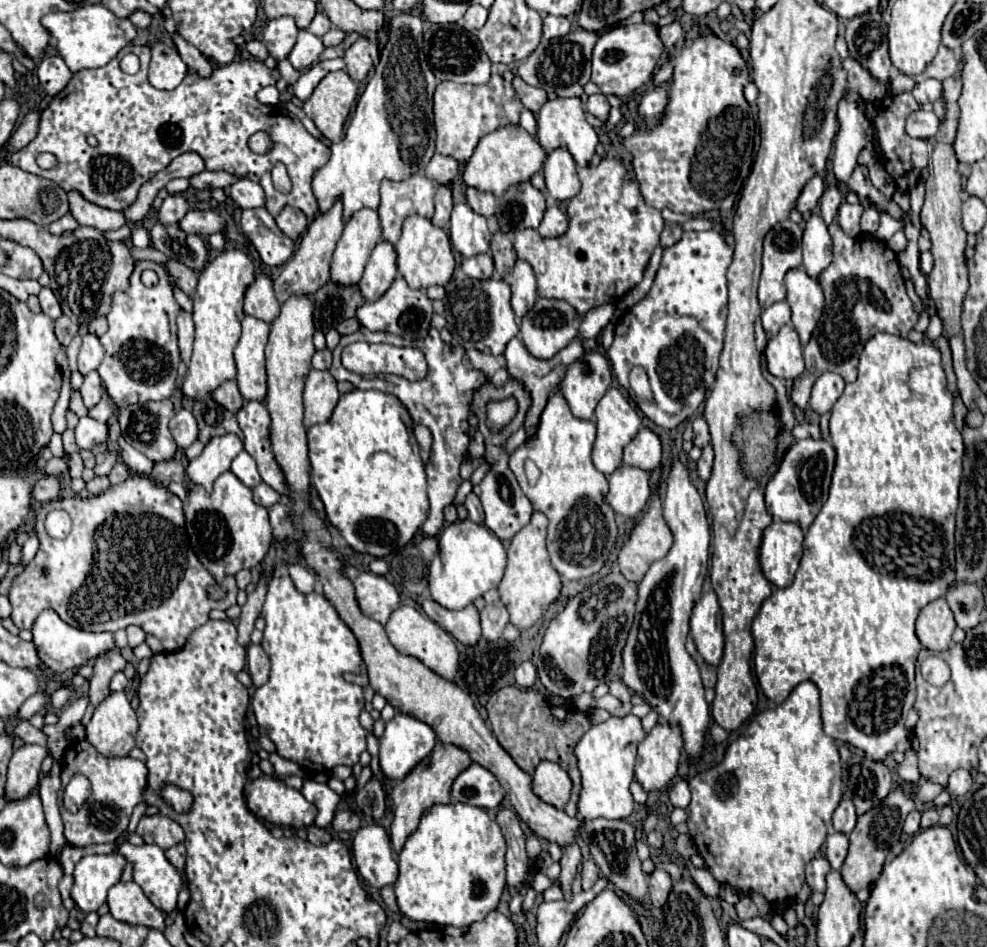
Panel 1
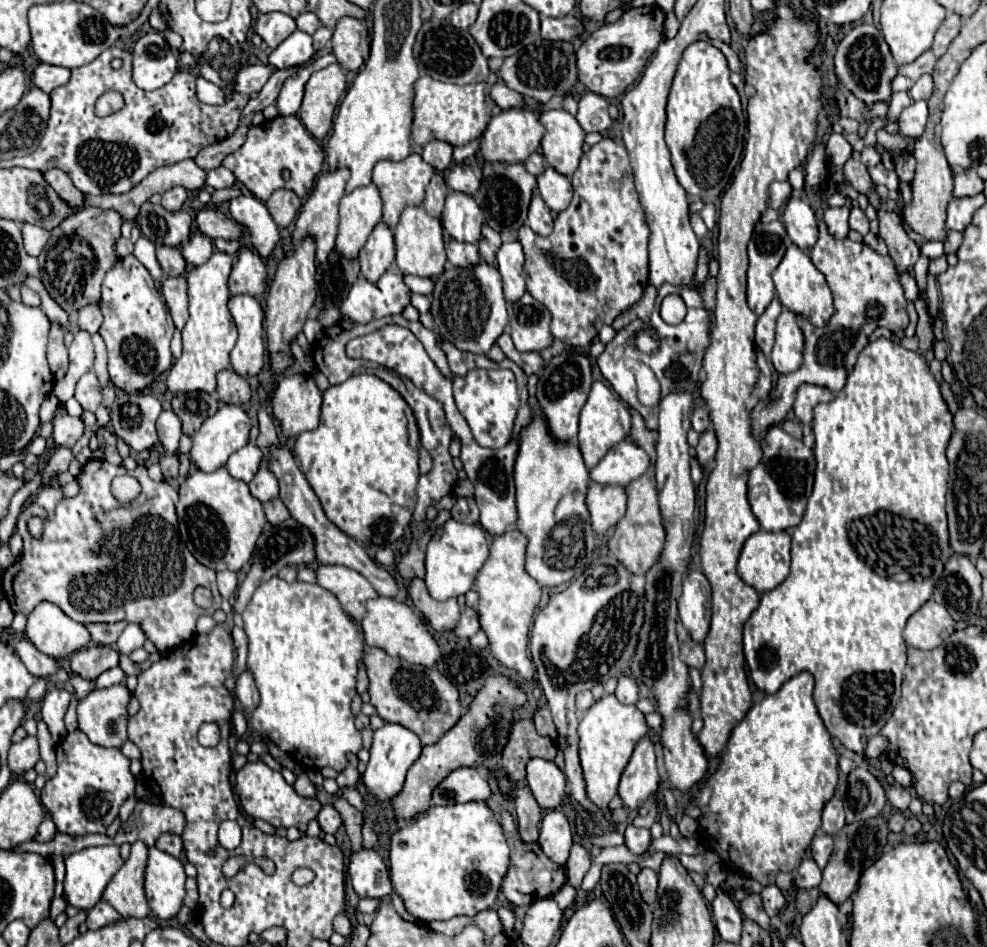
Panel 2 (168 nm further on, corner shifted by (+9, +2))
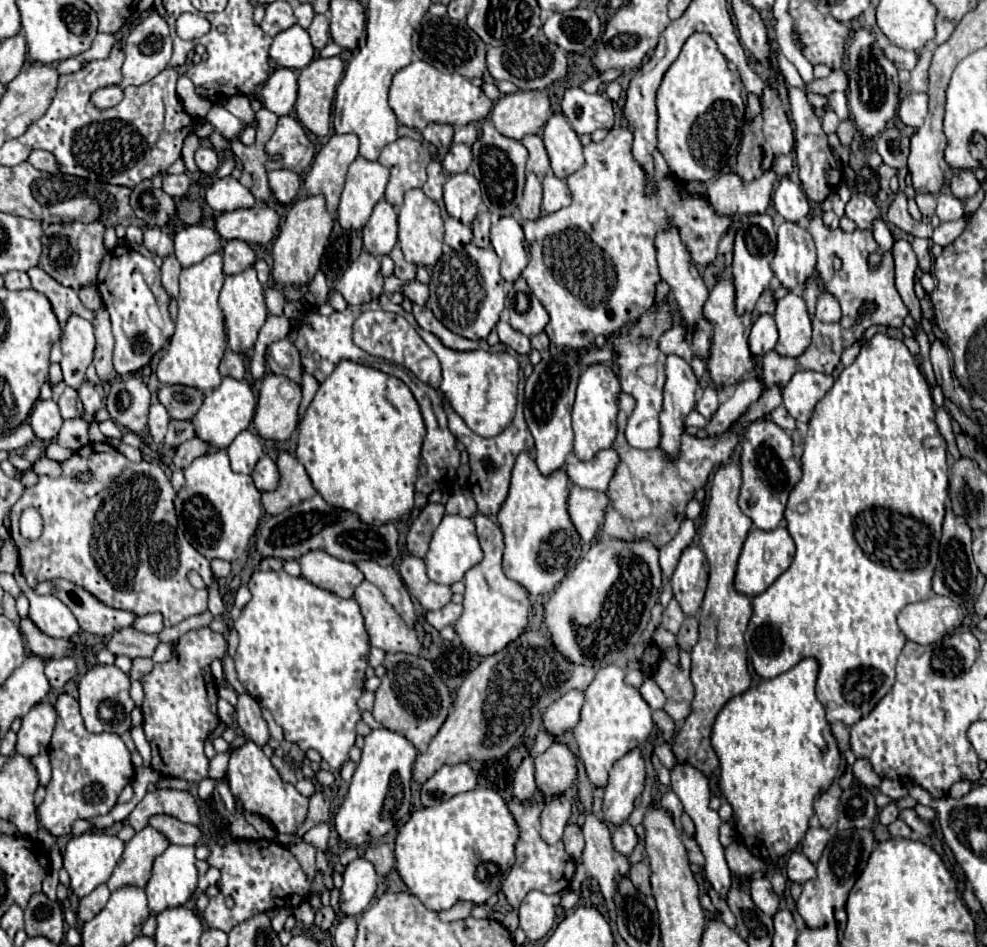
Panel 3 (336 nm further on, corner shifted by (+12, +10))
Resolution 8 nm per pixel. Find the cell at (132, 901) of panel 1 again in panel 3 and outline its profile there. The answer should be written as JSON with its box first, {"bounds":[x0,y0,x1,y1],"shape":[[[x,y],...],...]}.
{"bounds":[106,826,170,890],"shape":[[[146,826],[144,830],[136,832],[136,836],[126,844],[122,858],[118,860],[110,880],[106,886],[110,890],[118,890],[122,886],[146,886],[152,864],[156,856],[160,856],[170,846],[170,840],[156,832],[156,828]]]}

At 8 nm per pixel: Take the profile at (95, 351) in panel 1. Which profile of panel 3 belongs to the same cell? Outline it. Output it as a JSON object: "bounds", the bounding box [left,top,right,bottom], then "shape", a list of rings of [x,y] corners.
{"bounds":[62,316,94,390],"shape":[[[70,316],[62,332],[62,374],[64,384],[78,390],[84,382],[86,368],[92,362],[94,352],[94,328],[90,320],[80,316]]]}

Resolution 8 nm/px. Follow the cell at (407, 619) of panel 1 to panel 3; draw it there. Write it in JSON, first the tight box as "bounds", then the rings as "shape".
{"bounds":[354,580,420,654],"shape":[[[364,580],[360,586],[356,586],[354,600],[360,604],[362,616],[366,620],[366,632],[374,648],[382,648],[386,652],[418,654],[420,642],[416,632],[404,624],[404,620],[372,582]]]}

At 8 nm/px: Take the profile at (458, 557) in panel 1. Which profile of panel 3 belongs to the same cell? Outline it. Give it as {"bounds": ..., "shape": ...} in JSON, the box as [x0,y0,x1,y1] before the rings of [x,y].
{"bounds":[424,514,482,584],"shape":[[[446,514],[442,518],[440,526],[434,530],[432,540],[430,540],[430,550],[424,558],[430,580],[440,582],[440,584],[454,584],[454,582],[462,580],[466,570],[476,566],[480,560],[482,560],[482,548],[480,548],[478,538],[476,538],[474,520]]]}

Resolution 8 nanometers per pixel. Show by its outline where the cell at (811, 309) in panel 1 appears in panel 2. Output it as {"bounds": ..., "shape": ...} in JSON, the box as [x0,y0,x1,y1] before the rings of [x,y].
{"bounds":[773,244,833,322],"shape":[[[791,244],[787,248],[787,254],[783,256],[781,264],[773,272],[773,282],[775,282],[779,302],[783,304],[783,308],[795,312],[795,316],[807,318],[809,322],[813,322],[813,318],[827,318],[829,320],[829,316],[833,314],[829,286],[827,286],[825,278],[821,276],[821,272],[817,272],[815,266],[811,264],[811,258],[805,250],[799,250],[797,246]]]}

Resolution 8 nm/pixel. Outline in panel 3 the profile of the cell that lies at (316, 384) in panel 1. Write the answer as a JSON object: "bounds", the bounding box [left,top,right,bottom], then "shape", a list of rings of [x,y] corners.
{"bounds":[252,374,302,442],"shape":[[[266,374],[252,420],[256,432],[272,442],[288,440],[298,424],[300,400],[302,390],[294,382],[284,376]]]}

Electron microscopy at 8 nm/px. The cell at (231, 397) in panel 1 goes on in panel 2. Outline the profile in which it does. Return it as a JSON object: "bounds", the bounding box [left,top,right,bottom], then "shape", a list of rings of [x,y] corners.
{"bounds":[217,370,251,404],"shape":[[[223,370],[217,376],[217,396],[225,404],[247,404],[251,400],[251,386],[233,370]]]}

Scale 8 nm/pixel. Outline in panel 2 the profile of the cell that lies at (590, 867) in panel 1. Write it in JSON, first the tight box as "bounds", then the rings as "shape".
{"bounds":[565,844,591,890],"shape":[[[573,844],[571,848],[571,856],[565,864],[565,876],[567,876],[567,884],[573,886],[575,890],[581,888],[581,880],[587,874],[587,870],[591,868],[591,854],[581,846],[581,844]]]}

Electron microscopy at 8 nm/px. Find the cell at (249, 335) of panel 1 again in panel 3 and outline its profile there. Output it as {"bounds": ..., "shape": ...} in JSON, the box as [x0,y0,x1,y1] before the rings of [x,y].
{"bounds":[218,266,268,352],"shape":[[[254,266],[246,268],[244,272],[240,272],[236,276],[226,276],[218,304],[220,304],[220,310],[222,310],[224,320],[226,320],[226,332],[228,332],[226,336],[228,336],[230,350],[246,352],[248,348],[252,348],[254,342],[256,342],[258,330],[262,328],[262,324],[268,316],[268,308],[266,308],[266,302],[264,302],[264,290],[262,290],[262,284],[256,278]]]}

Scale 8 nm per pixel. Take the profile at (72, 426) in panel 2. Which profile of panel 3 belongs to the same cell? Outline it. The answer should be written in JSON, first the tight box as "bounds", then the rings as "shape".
{"bounds":[30,400,62,440],"shape":[[[38,400],[30,412],[30,426],[38,440],[54,440],[62,428],[58,404],[54,400]]]}

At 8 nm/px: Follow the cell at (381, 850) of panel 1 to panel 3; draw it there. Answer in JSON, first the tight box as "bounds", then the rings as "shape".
{"bounds":[340,858,378,916],"shape":[[[356,858],[344,870],[344,886],[340,890],[340,912],[344,916],[360,916],[374,898],[378,876],[366,858]]]}

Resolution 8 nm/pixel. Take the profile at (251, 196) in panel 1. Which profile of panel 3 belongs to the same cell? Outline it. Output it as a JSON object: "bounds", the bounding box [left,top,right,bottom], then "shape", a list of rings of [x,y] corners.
{"bounds":[194,144,220,174],"shape":[[[204,144],[196,150],[194,160],[196,160],[196,166],[198,166],[204,174],[212,174],[212,172],[216,172],[216,168],[220,166],[218,154],[216,154],[210,146],[204,146]]]}

